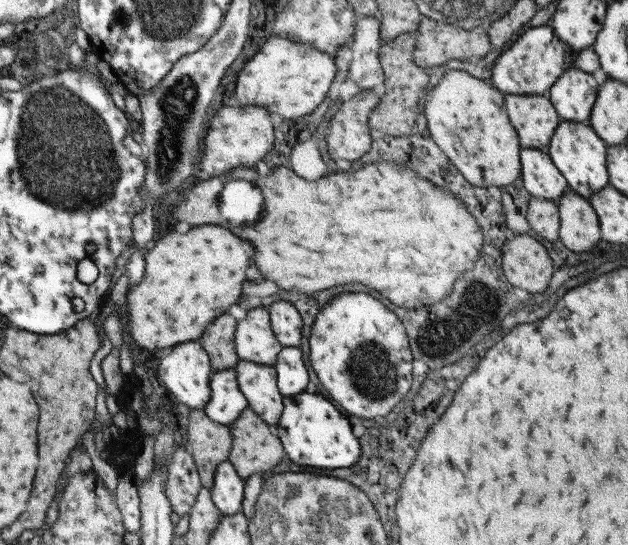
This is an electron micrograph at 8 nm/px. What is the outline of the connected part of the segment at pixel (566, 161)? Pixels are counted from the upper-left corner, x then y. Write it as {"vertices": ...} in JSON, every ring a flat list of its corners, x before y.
{"vertices":[[562,119,558,128,554,130,546,152,567,180,569,189,576,194,580,194,582,198,589,199,592,194,609,184,606,160,607,148,604,140,596,134,587,122,572,122]]}

